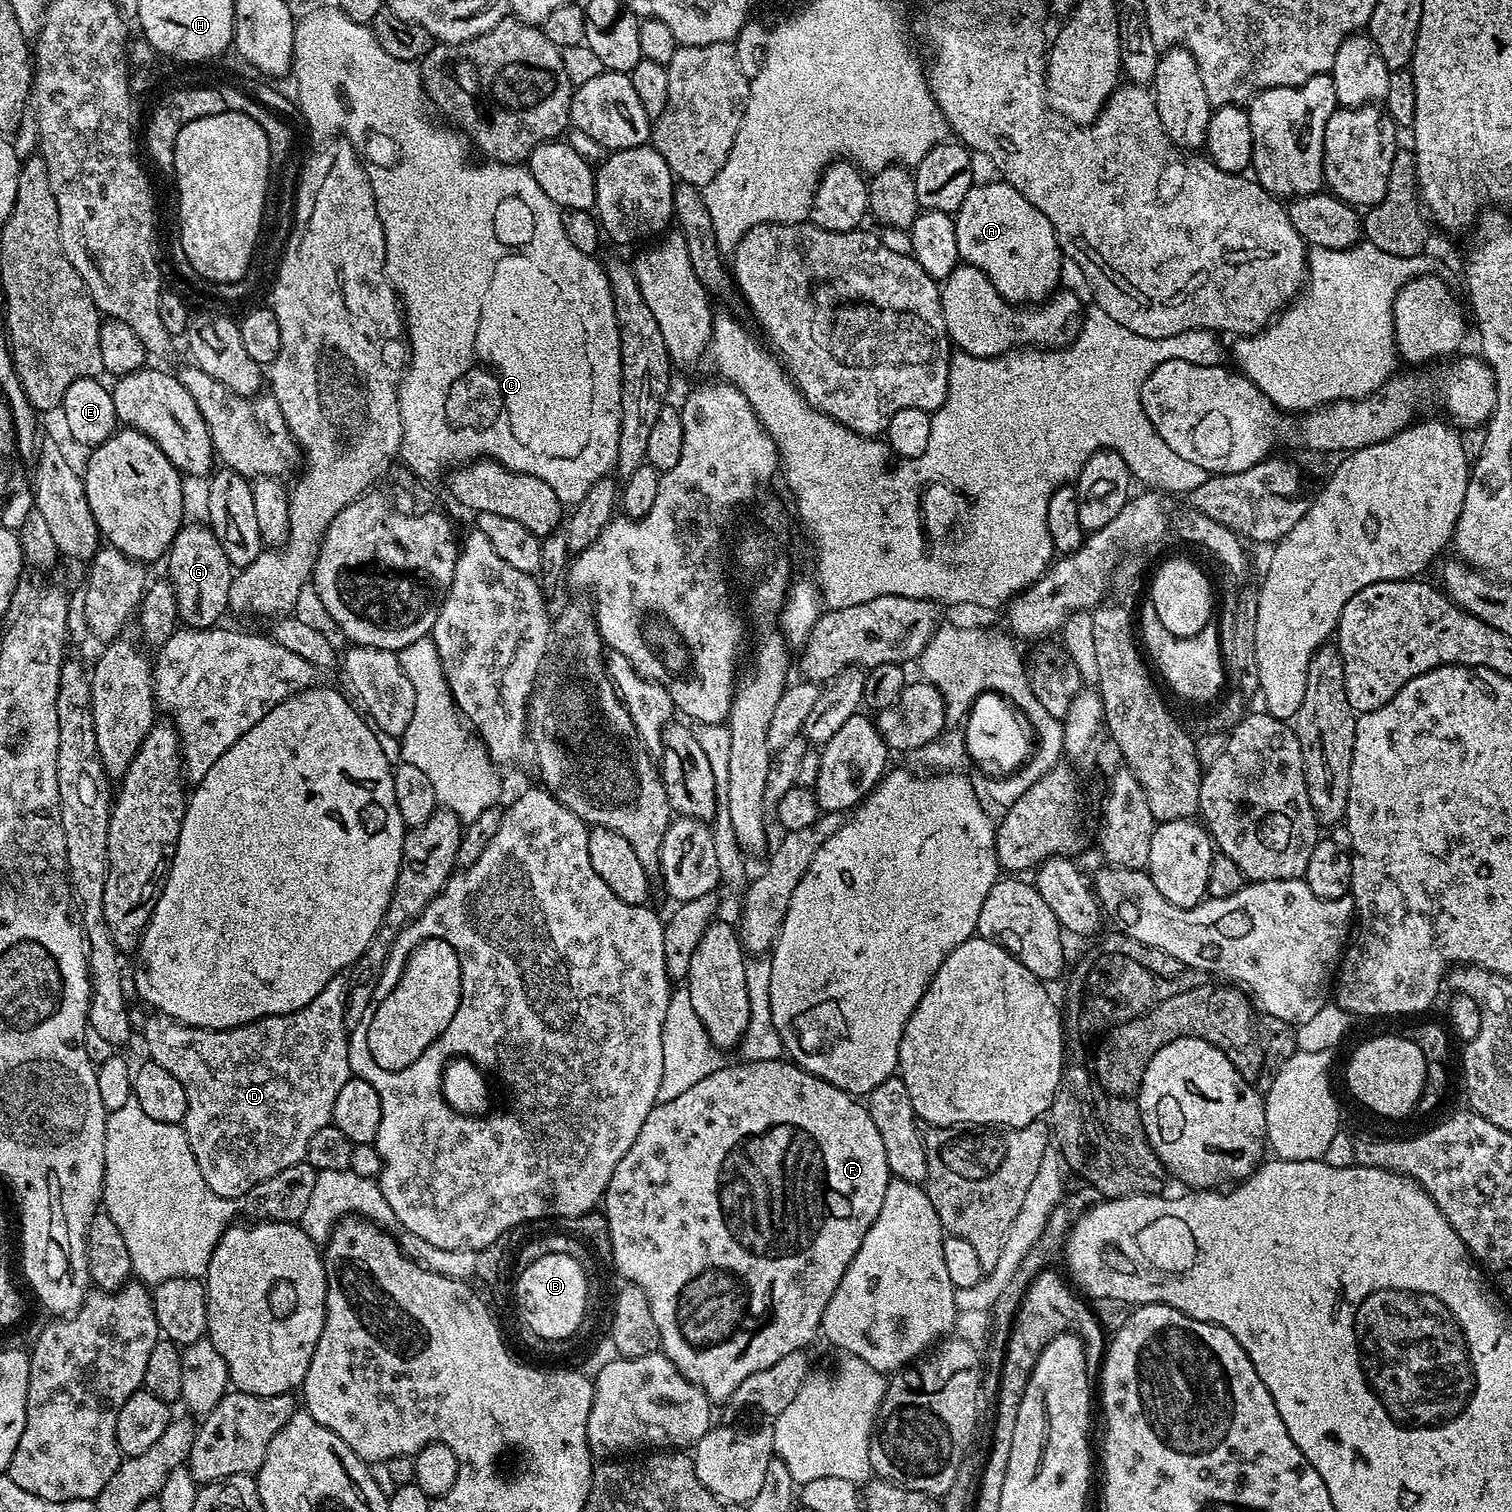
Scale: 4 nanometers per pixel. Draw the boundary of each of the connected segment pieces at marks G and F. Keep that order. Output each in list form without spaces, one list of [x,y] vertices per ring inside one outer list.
[[[185,523],[178,530],[174,542],[168,548],[167,579],[173,586],[173,594],[177,598],[179,619],[189,628],[210,628],[223,612],[229,611],[228,591],[232,585],[234,565],[226,558],[226,550],[222,550],[222,542],[213,534],[207,523]]]
[[[784,1058],[774,1061],[737,1063],[730,1065],[729,1068],[721,1066],[716,1072],[702,1078],[694,1086],[690,1086],[690,1090],[683,1091],[678,1097],[669,1101],[657,1102],[652,1107],[650,1114],[646,1114],[646,1122],[642,1122],[642,1130],[638,1134],[638,1138],[634,1138],[634,1146],[630,1146],[630,1150],[626,1150],[622,1162],[618,1162],[618,1166],[614,1166],[614,1174],[606,1186],[602,1201],[602,1211],[610,1226],[611,1263],[616,1264],[617,1270],[625,1276],[623,1279],[627,1283],[638,1285],[646,1294],[646,1298],[650,1302],[650,1314],[654,1318],[654,1326],[658,1326],[660,1351],[664,1353],[666,1358],[670,1358],[670,1362],[674,1362],[674,1366],[691,1384],[697,1384],[706,1393],[708,1399],[713,1402],[719,1402],[719,1400],[727,1402],[730,1394],[734,1394],[734,1390],[738,1390],[738,1386],[742,1386],[742,1382],[746,1382],[746,1378],[750,1378],[750,1374],[758,1374],[758,1370],[766,1370],[766,1366],[774,1366],[774,1362],[778,1362],[778,1358],[786,1358],[786,1354],[794,1354],[807,1349],[809,1347],[807,1344],[815,1336],[818,1336],[822,1314],[826,1310],[834,1290],[838,1288],[838,1282],[842,1280],[842,1274],[846,1272],[846,1266],[850,1264],[854,1254],[862,1246],[862,1238],[866,1238],[866,1230],[870,1230],[870,1226],[882,1210],[882,1198],[886,1198],[886,1186],[890,1179],[886,1162],[886,1146],[882,1146],[882,1137],[878,1135],[878,1129],[874,1126],[874,1118],[870,1118],[867,1107],[857,1097],[852,1096],[849,1092],[838,1090],[838,1086],[810,1074],[805,1068],[800,1068],[797,1064]]]

